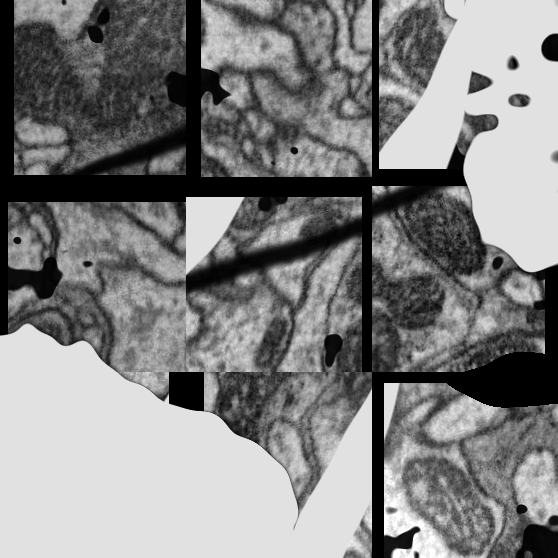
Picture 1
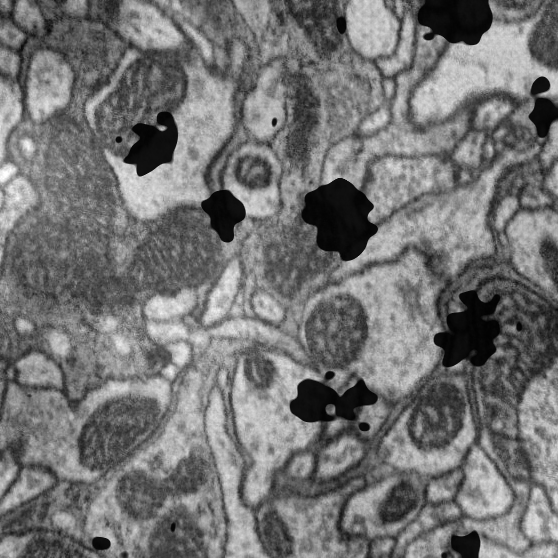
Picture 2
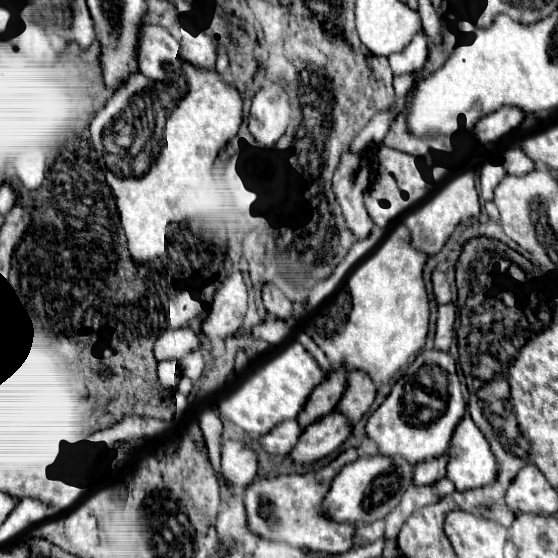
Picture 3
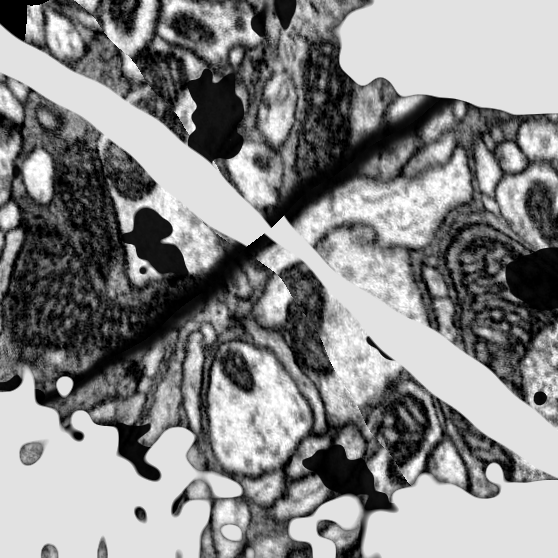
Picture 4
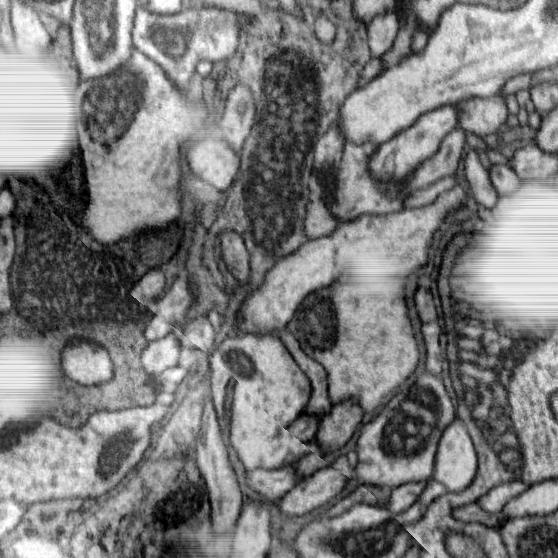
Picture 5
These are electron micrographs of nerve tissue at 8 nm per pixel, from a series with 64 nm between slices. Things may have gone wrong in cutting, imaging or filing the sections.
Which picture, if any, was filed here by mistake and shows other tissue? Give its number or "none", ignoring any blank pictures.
none

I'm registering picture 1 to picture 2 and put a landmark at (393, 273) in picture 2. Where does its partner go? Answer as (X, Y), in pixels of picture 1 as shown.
(160, 294)

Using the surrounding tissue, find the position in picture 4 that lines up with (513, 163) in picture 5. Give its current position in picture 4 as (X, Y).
(513, 136)

